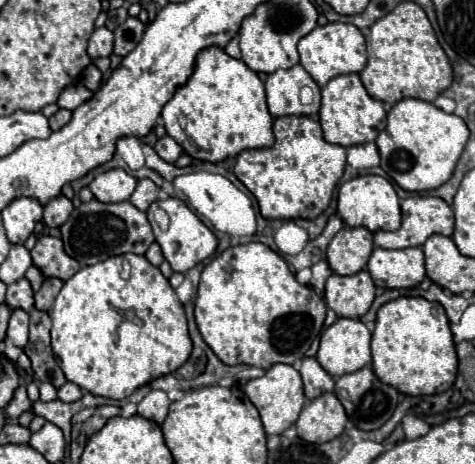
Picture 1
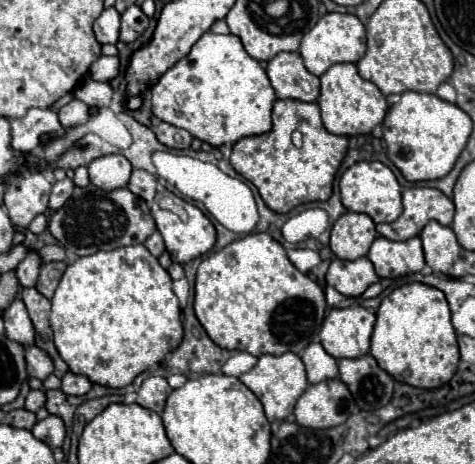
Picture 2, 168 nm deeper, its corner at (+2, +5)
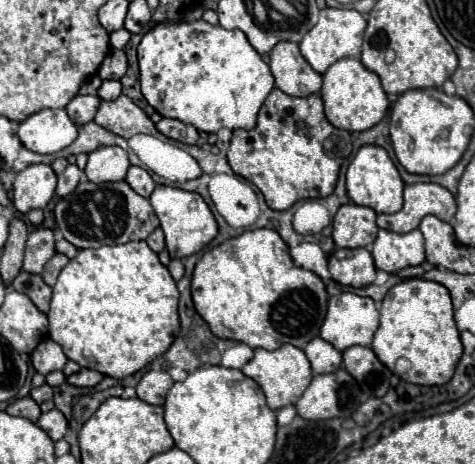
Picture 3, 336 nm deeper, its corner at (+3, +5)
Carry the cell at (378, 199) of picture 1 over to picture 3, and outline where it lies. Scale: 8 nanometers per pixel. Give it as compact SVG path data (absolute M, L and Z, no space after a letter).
M363 146L355 158L351 160L345 176L347 184L347 196L351 202L359 206L373 208L377 214L395 214L403 208L403 180L399 176L399 170L391 162L389 154L381 146Z

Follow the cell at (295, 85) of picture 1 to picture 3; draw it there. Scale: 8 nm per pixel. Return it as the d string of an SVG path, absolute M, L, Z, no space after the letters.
M279 42L269 56L269 68L275 86L289 96L311 96L321 90L321 74L317 74L301 56L293 42Z

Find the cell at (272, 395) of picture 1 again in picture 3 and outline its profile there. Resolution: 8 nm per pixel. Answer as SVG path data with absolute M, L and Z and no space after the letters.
M283 344L281 348L277 348L273 352L257 348L253 360L247 362L241 368L241 372L245 372L245 376L253 378L259 384L259 388L263 390L263 394L267 398L269 408L273 408L273 410L295 404L299 400L299 396L305 392L305 388L309 386L311 378L313 378L313 372L311 372L311 366L309 366L309 360L307 360L305 352L295 348L293 344Z

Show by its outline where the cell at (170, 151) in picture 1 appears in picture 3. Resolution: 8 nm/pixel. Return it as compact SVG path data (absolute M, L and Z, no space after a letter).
M161 118L155 126L163 136L167 136L171 140L177 140L177 142L183 142L183 144L189 144L189 146L195 144L197 136L199 136L197 128L193 128L189 124L183 124L179 120L171 120L171 118Z

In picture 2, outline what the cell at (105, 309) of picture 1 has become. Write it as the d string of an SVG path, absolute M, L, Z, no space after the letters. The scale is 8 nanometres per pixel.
M144 244L124 246L112 252L100 250L70 264L52 296L49 321L56 350L70 370L108 388L128 386L140 372L162 362L178 346L178 340L182 340L180 304L172 292L172 278Z

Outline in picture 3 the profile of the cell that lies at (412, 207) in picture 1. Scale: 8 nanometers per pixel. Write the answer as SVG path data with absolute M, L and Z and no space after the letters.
M419 182L405 186L405 204L395 214L379 214L377 226L389 232L407 234L419 226L419 222L433 214L439 220L449 222L455 216L455 198L453 194L431 182Z

